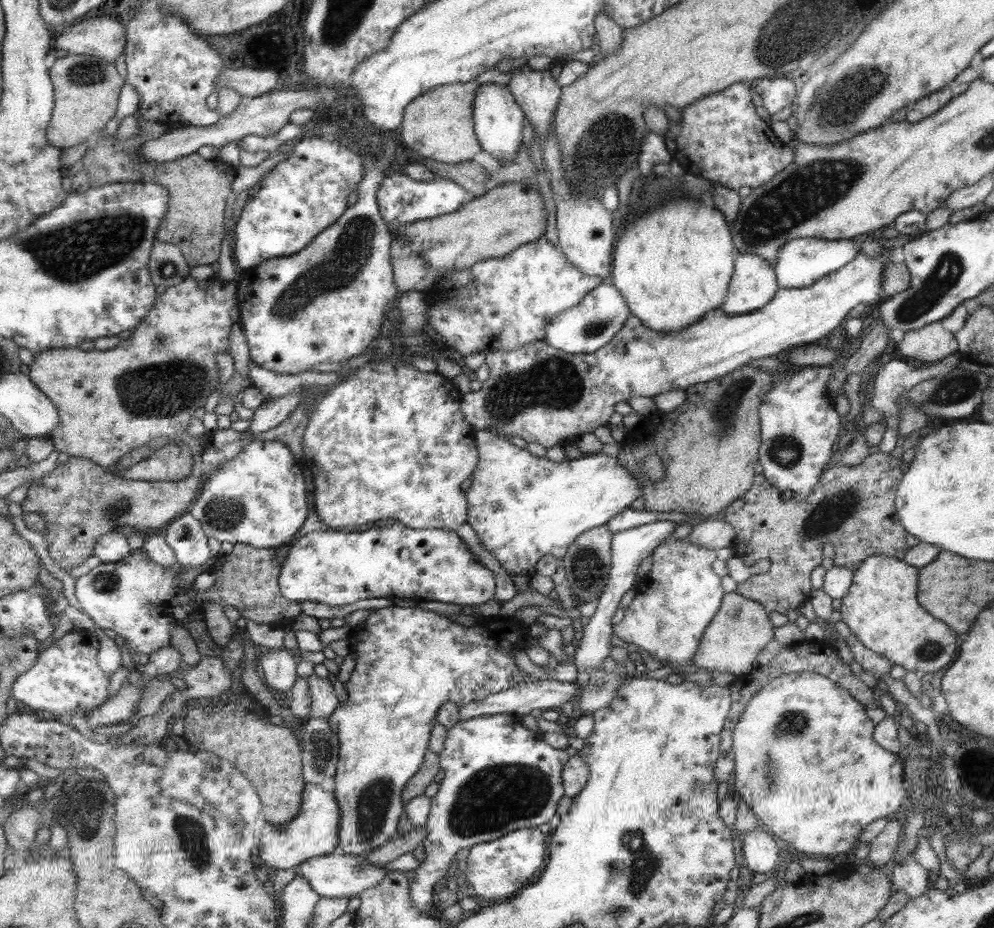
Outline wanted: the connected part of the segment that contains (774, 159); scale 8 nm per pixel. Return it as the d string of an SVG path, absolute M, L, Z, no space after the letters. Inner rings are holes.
M743 83L730 84L721 92L709 94L681 108L681 118L677 122L669 119L667 132L663 134L671 159L685 172L705 176L705 179L735 191L741 186L760 187L795 158L793 147L779 142L767 122L755 114L749 88Z

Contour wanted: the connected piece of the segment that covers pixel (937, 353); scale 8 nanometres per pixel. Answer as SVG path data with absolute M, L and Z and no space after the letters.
M929 323L924 327L904 332L903 340L893 347L895 355L914 358L926 363L937 362L945 356L957 354L954 335L943 329L941 323Z

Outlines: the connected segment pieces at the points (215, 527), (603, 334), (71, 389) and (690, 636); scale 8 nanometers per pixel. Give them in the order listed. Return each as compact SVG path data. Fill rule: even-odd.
M250 440L229 462L204 478L201 494L188 513L199 521L209 539L275 549L293 542L293 534L307 516L307 494L299 464L279 440Z
M604 281L592 288L576 307L561 311L544 329L542 342L547 346L573 354L589 354L602 348L623 326L630 315L629 309L612 285Z
M191 277L183 279L179 284L175 286L169 286L165 288L164 292L157 294L155 302L152 304L151 312L144 316L140 320L140 323L133 328L133 333L126 340L122 340L122 344L119 344L117 348L113 350L97 350L96 348L85 351L79 349L79 347L65 348L65 349L49 349L48 351L34 354L34 361L29 366L30 377L32 381L53 401L55 406L59 408L59 427L53 430L51 436L49 436L46 442L52 449L61 452L67 452L71 454L71 457L86 458L95 461L102 469L102 471L115 470L115 464L119 464L119 460L129 454L129 451L142 446L157 438L158 436L167 436L170 440L173 436L181 434L181 432L187 430L187 424L192 416L193 411L196 408L203 407L207 396L214 390L219 390L221 380L219 380L218 368L216 366L215 355L220 352L226 352L227 350L231 325L233 321L230 317L230 310L236 306L236 286L237 281L221 281L214 277L209 280L195 280Z
M669 536L653 548L651 556L652 565L647 571L646 578L640 579L633 599L624 608L620 623L613 625L613 635L623 642L635 644L640 652L648 653L662 664L681 664L696 654L705 627L712 622L713 615L718 611L717 608L720 608L723 590L719 584L719 576L711 570L711 563L717 559L715 550L703 548L701 544L693 544L687 538L678 540Z

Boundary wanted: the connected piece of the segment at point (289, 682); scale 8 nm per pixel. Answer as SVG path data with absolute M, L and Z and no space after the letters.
M261 650L257 659L261 680L265 681L276 695L293 687L298 678L295 673L296 663L287 650Z

